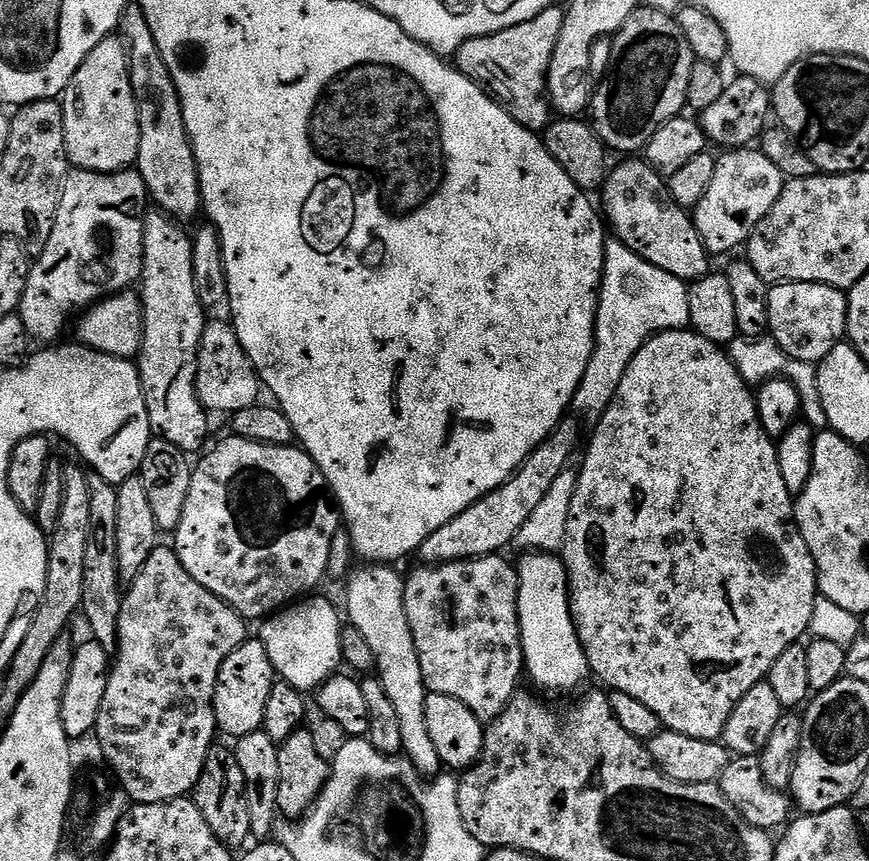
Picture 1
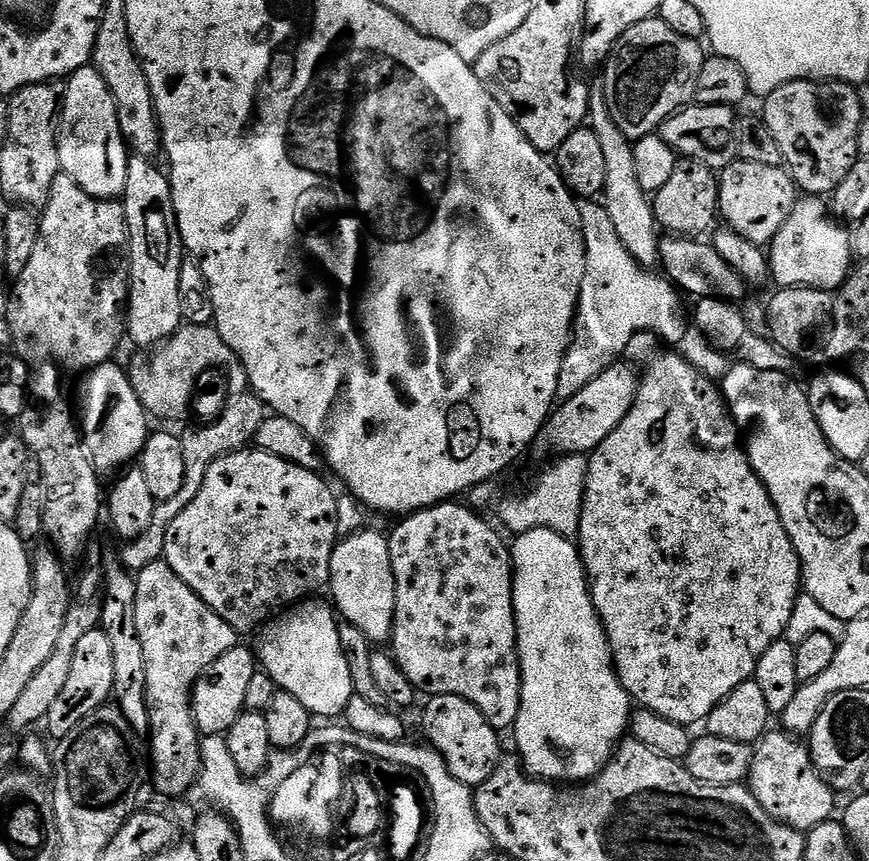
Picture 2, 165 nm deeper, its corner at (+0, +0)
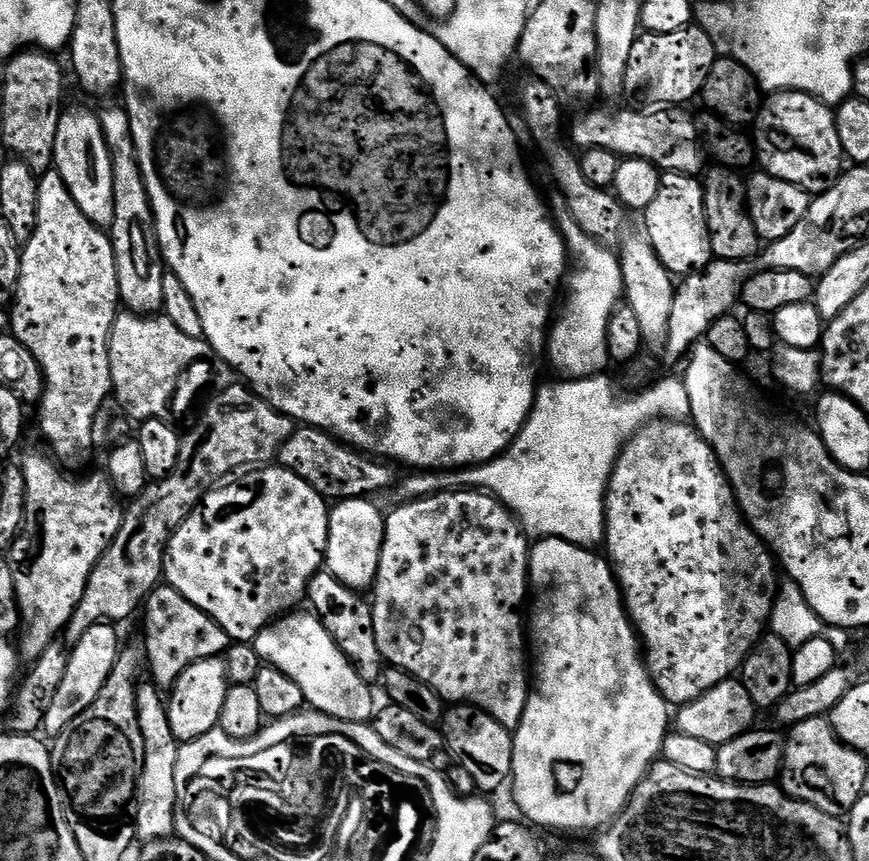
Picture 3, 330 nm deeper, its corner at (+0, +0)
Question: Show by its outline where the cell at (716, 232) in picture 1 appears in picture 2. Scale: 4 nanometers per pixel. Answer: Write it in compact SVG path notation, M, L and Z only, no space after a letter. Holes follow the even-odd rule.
M736 158L723 165L719 178L719 219L742 234L742 238L750 238L750 242L761 246L771 244L774 234L778 234L786 218L790 218L790 210L794 210L798 199L798 189L791 171L787 167L761 166L758 162Z

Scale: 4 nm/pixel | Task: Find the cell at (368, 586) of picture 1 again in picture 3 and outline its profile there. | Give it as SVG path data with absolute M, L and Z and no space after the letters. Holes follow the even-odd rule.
M368 498L341 500L328 513L326 570L355 592L363 593L375 585L378 562L382 558L385 519L380 505Z

